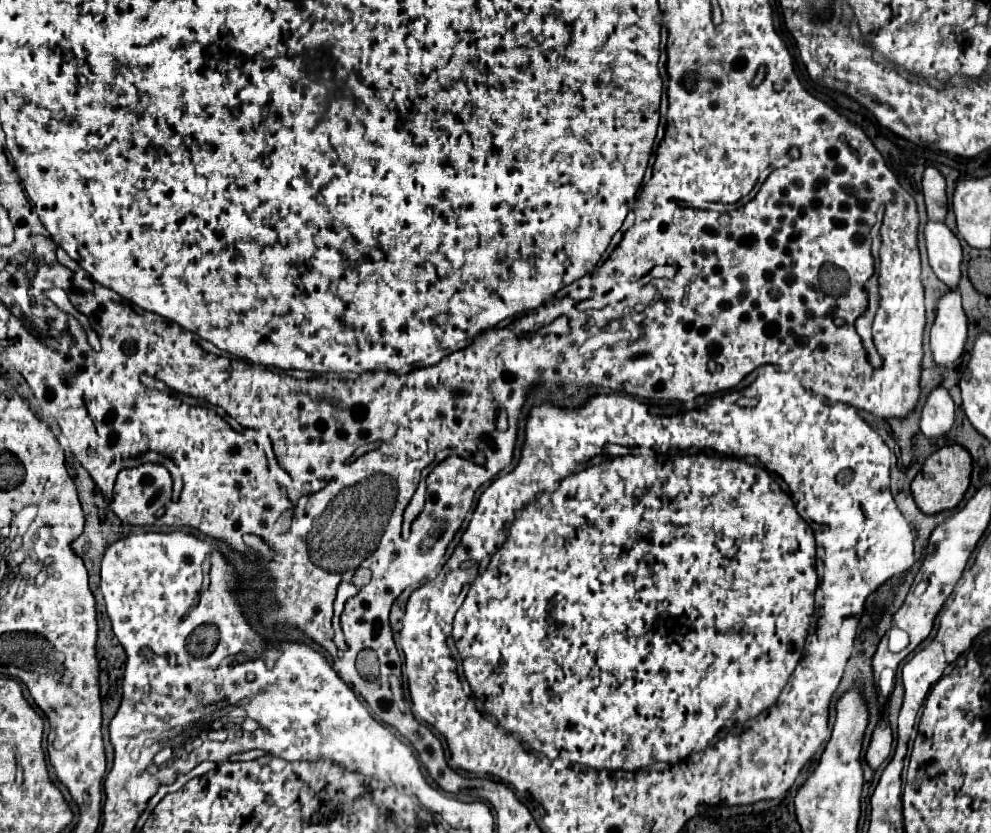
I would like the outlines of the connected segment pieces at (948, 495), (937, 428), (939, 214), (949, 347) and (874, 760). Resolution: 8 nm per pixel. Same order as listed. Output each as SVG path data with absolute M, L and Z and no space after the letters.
M951 444L939 448L925 460L921 474L911 482L911 492L921 512L937 514L941 510L955 508L963 500L963 494L969 488L969 478L971 478L971 454L965 448Z
M941 386L931 390L921 410L921 432L927 438L947 434L953 426L953 412L953 398L949 396L949 392Z
M927 166L923 174L923 194L927 204L929 220L945 220L947 216L947 194L945 178L935 166Z
M949 288L937 302L937 318L931 326L931 352L939 366L953 364L967 340L967 316L961 308L959 288Z
M890 728L875 729L869 750L867 750L867 764L877 770L885 758L890 755L893 746L893 734Z

